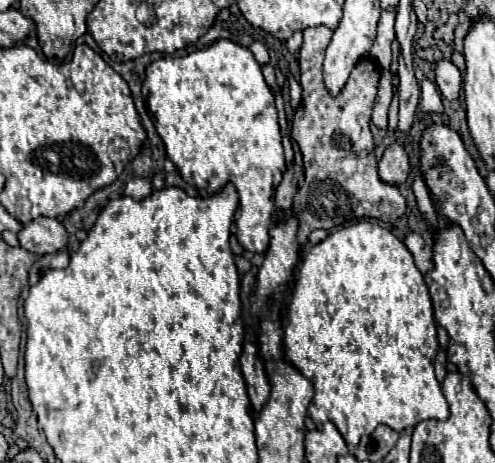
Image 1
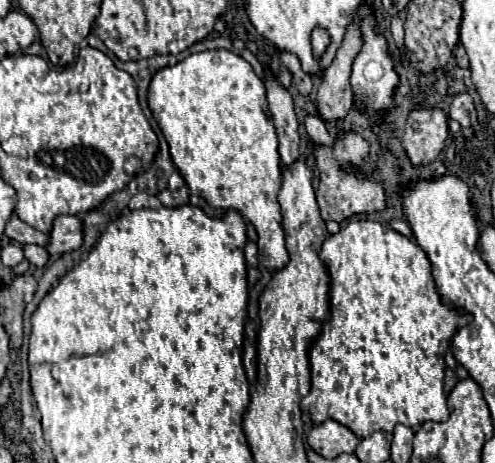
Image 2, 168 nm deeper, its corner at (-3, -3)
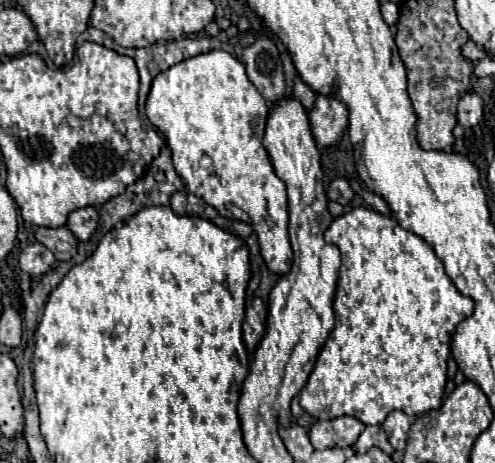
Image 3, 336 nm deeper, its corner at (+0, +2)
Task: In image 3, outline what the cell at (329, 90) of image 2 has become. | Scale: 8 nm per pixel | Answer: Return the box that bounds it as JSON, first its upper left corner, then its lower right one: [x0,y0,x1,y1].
[308,94,348,146]

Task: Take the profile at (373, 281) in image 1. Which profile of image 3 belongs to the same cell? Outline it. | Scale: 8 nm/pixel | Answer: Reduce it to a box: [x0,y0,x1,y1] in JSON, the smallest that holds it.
[300,208,474,424]

